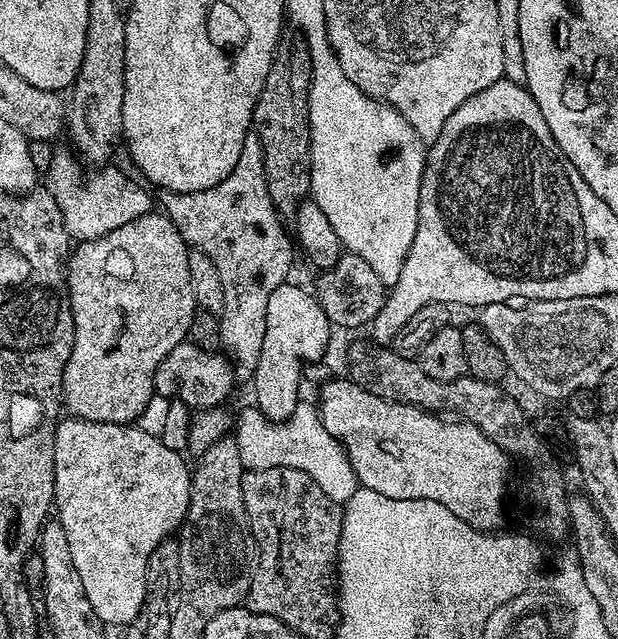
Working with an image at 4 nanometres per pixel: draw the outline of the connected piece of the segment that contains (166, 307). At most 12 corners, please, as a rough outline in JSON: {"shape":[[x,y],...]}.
{"shape":[[168,215],[80,242],[63,374],[77,419],[134,424],[191,333]]}

